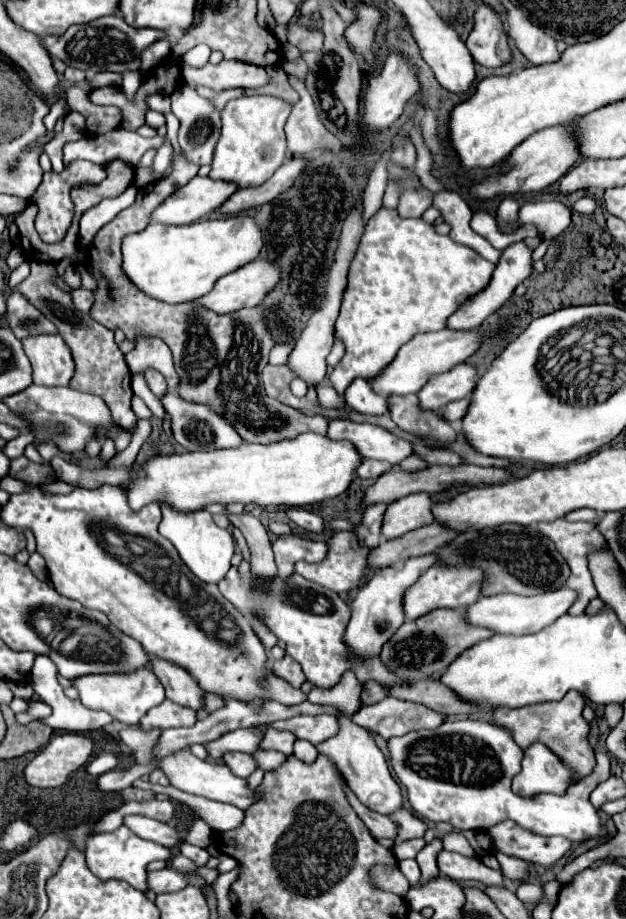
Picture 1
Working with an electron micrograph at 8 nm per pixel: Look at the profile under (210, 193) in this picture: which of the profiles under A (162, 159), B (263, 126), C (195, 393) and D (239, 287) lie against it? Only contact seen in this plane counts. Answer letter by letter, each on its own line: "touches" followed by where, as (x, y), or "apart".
A: apart
B: touches (224, 180)
C: touches (169, 196)
D: apart

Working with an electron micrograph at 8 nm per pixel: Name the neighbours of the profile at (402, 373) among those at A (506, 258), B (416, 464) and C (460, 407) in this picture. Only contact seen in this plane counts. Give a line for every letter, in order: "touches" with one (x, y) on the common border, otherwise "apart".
A: touches (462, 329)
B: apart
C: apart

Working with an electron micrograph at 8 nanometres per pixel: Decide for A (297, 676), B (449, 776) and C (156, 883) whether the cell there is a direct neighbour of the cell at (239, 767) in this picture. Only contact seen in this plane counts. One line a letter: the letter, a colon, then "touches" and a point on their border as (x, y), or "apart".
A: apart
B: apart
C: apart

